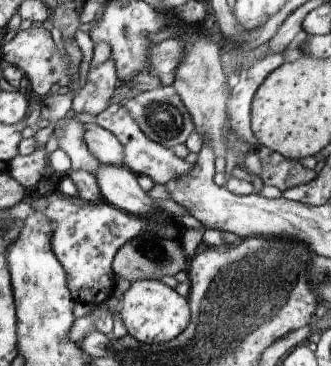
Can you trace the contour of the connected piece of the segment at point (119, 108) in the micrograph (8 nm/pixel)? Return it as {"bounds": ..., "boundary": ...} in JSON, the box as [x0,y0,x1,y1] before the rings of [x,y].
{"bounds":[93,101,193,185],"boundary":[[[122,101],[113,103],[109,106],[105,113],[96,114],[93,119],[101,127],[111,131],[123,145],[124,165],[132,170],[137,176],[147,175],[151,177],[155,184],[164,185],[168,181],[177,180],[177,177],[183,177],[193,169],[193,165],[187,163],[184,158],[179,158],[174,148],[161,145],[160,142],[153,141],[144,131],[137,125],[137,121],[129,113],[129,109],[123,107]]]}

